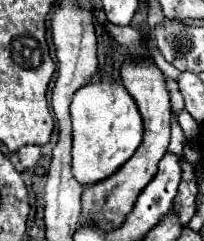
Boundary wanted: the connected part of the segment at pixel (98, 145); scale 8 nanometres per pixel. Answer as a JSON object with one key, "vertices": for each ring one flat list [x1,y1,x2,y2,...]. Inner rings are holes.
{"vertices":[[95,82,77,90,71,102,73,118,73,176,81,186,93,186,117,172,139,148,143,122,131,96,119,82]]}

